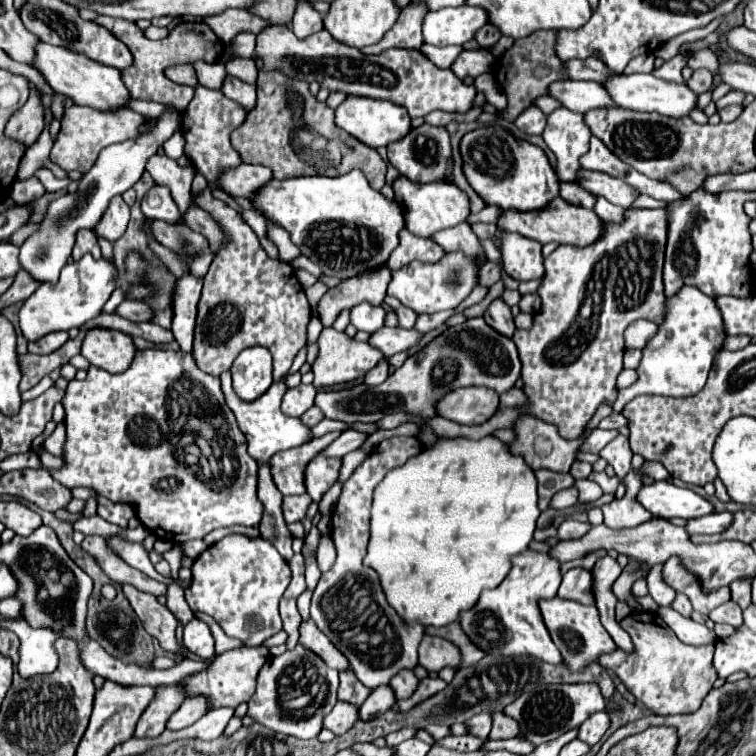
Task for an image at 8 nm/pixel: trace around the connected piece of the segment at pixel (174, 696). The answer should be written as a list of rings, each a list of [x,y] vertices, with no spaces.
[[[174,683],[170,687],[158,687],[158,699],[154,699],[154,703],[150,703],[150,707],[140,717],[136,731],[134,731],[134,737],[154,739],[166,729],[166,719],[184,701],[182,695],[178,695],[178,691],[174,691],[174,687],[178,687],[178,683]]]

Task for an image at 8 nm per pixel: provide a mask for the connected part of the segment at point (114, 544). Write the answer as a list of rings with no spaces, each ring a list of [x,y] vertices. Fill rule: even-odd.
[[[118,535],[108,537],[106,543],[108,543],[108,547],[110,547],[124,563],[128,563],[130,567],[134,567],[134,569],[150,575],[152,579],[160,581],[167,586],[174,581],[171,577],[166,578],[156,573],[154,565],[152,565],[150,559],[148,559],[148,551],[144,549],[142,543],[132,543],[132,541],[126,541],[126,539],[118,537]]]

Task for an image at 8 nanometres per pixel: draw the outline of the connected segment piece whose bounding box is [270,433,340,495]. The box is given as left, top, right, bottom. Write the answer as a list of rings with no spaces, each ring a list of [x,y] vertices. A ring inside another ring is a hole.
[[[328,433],[320,439],[312,439],[310,443],[304,443],[294,449],[278,451],[270,459],[270,473],[272,479],[282,495],[302,495],[306,493],[304,485],[304,473],[308,463],[322,453],[340,433]]]

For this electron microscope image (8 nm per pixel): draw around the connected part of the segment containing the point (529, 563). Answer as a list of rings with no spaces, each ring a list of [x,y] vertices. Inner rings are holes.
[[[526,549],[520,555],[514,555],[510,563],[512,569],[502,585],[492,591],[484,591],[476,607],[460,615],[460,625],[466,635],[486,653],[534,655],[546,663],[560,665],[562,655],[552,643],[538,609],[540,597],[554,597],[558,591],[558,585],[562,581],[560,561],[550,557],[548,553]]]

